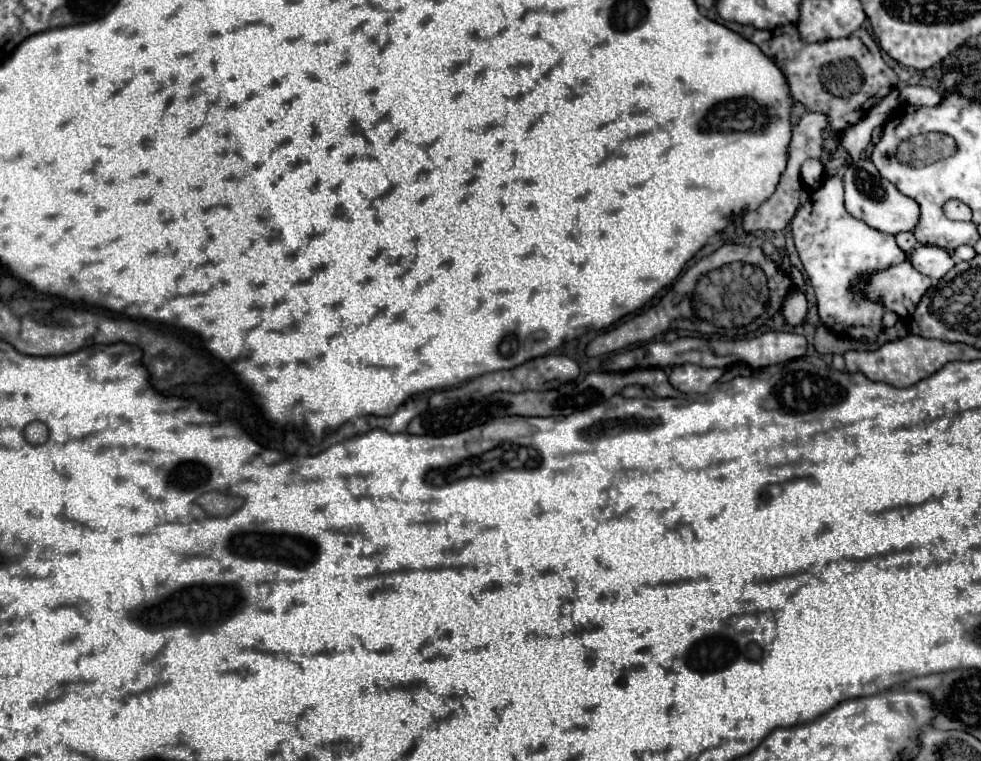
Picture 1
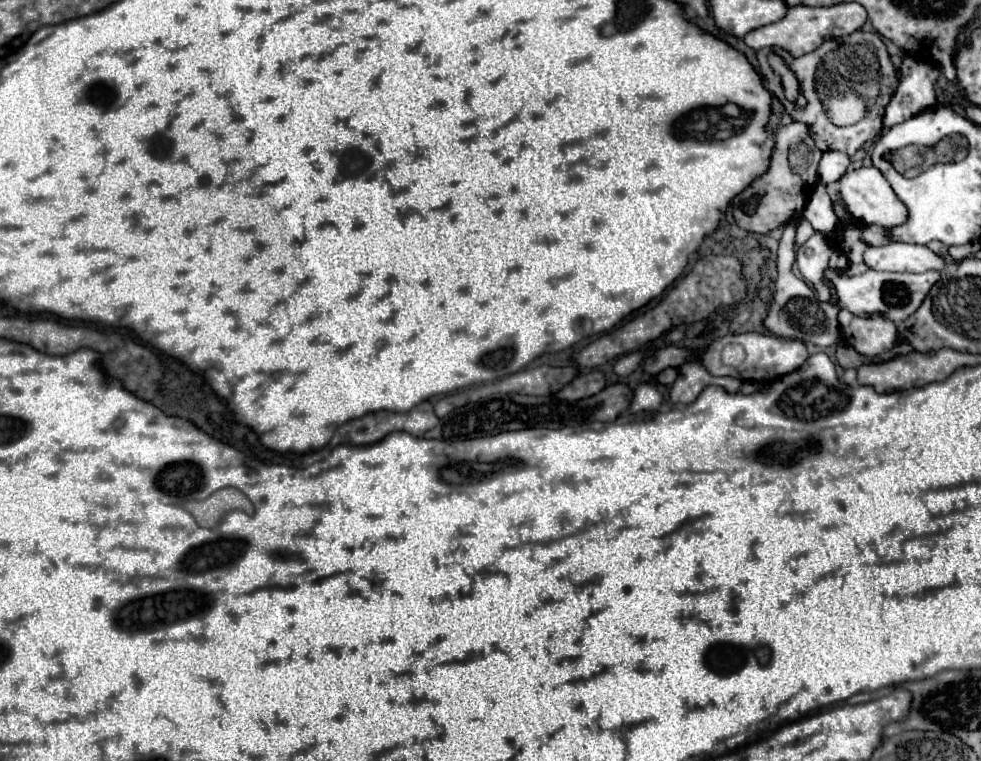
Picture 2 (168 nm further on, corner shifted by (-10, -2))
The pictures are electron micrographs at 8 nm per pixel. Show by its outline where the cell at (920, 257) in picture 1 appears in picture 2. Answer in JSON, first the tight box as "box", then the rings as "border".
{"box":[864,243,946,273],"border":[[[890,243],[882,247],[870,247],[864,253],[864,261],[870,269],[876,271],[910,271],[910,273],[924,273],[924,271],[942,271],[946,261],[930,251],[924,245],[910,245],[910,243]]]}

